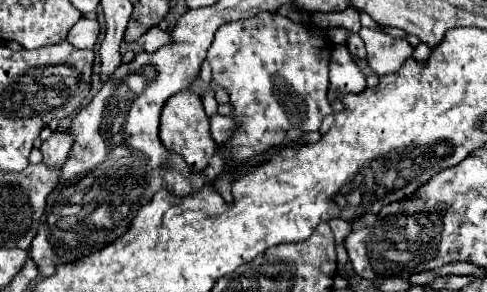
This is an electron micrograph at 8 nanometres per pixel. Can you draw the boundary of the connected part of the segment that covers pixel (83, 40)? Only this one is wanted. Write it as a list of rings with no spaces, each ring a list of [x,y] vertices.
[[[81,18],[67,34],[67,42],[73,48],[93,48],[99,36],[99,24],[93,18]]]

